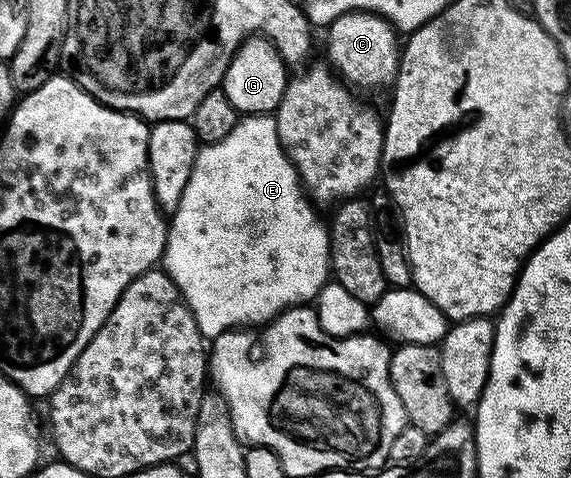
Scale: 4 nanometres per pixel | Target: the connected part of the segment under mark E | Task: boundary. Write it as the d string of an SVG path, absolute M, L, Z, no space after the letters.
M267 114L242 117L236 128L227 136L223 136L223 140L210 142L198 149L191 180L187 180L187 188L183 188L183 196L176 210L172 211L171 221L167 226L163 269L175 280L175 284L181 290L181 295L185 297L185 303L189 305L195 316L197 327L201 329L206 339L218 338L227 330L260 327L266 322L273 321L278 314L282 314L290 306L309 304L316 299L317 293L321 291L326 282L330 281L331 267L329 265L329 232L323 222L321 226L320 220L313 215L312 209L314 210L314 207L302 187L300 178L297 177L297 169L289 163L285 149L279 144L276 117Z

